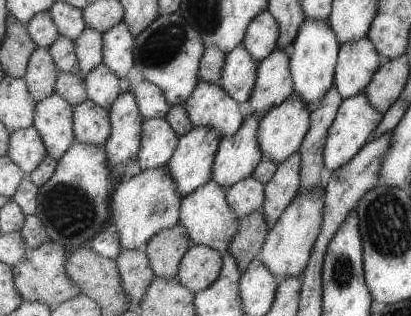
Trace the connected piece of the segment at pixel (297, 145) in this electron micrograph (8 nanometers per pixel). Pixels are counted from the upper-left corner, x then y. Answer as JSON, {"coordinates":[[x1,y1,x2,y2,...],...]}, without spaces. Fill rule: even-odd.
{"coordinates":[[293,94,280,107,262,117,258,143,264,153,263,159,270,159,280,165,298,153,310,131,310,115,308,105]]}

